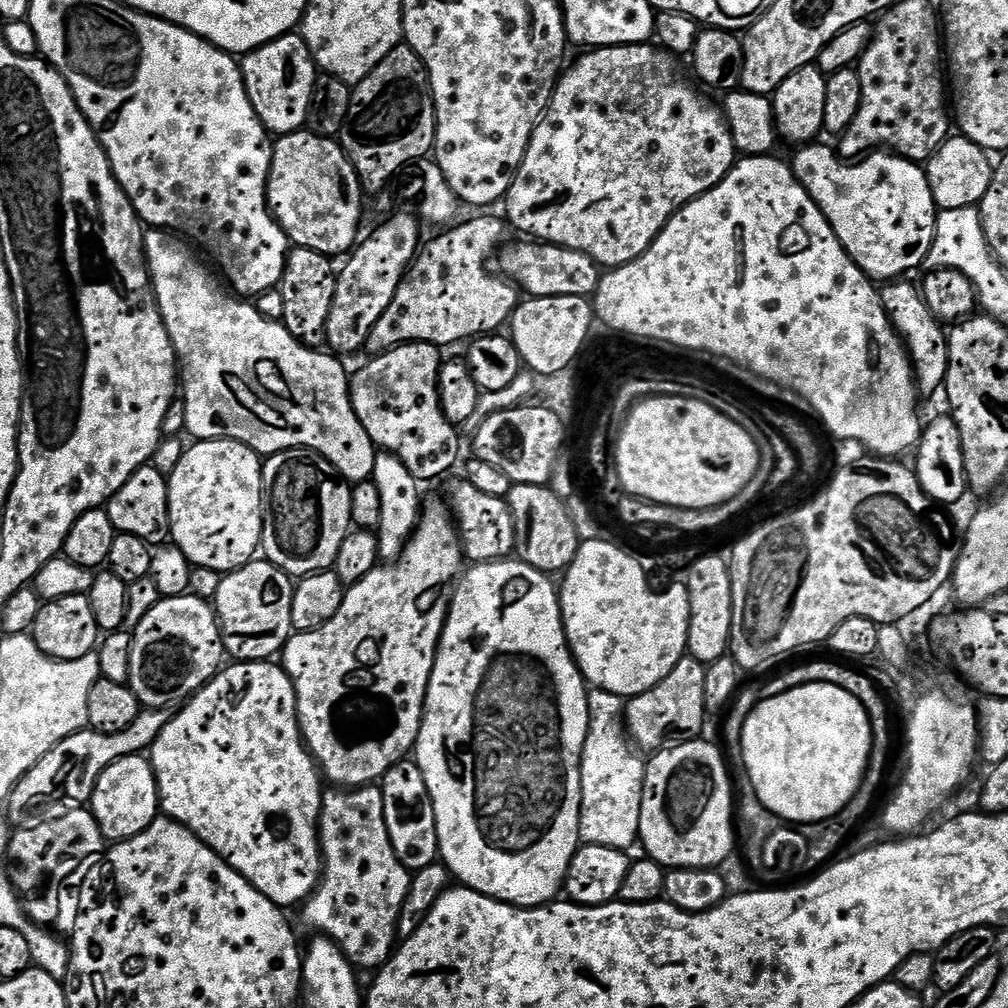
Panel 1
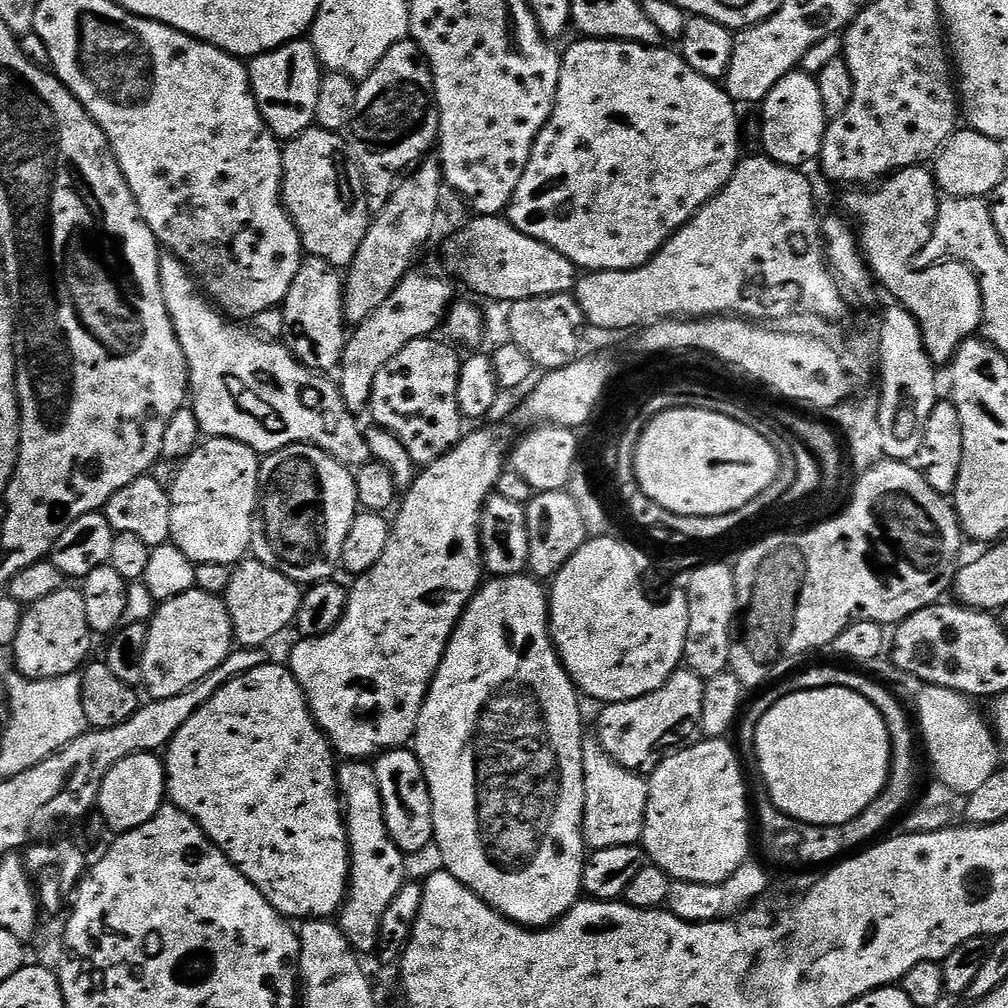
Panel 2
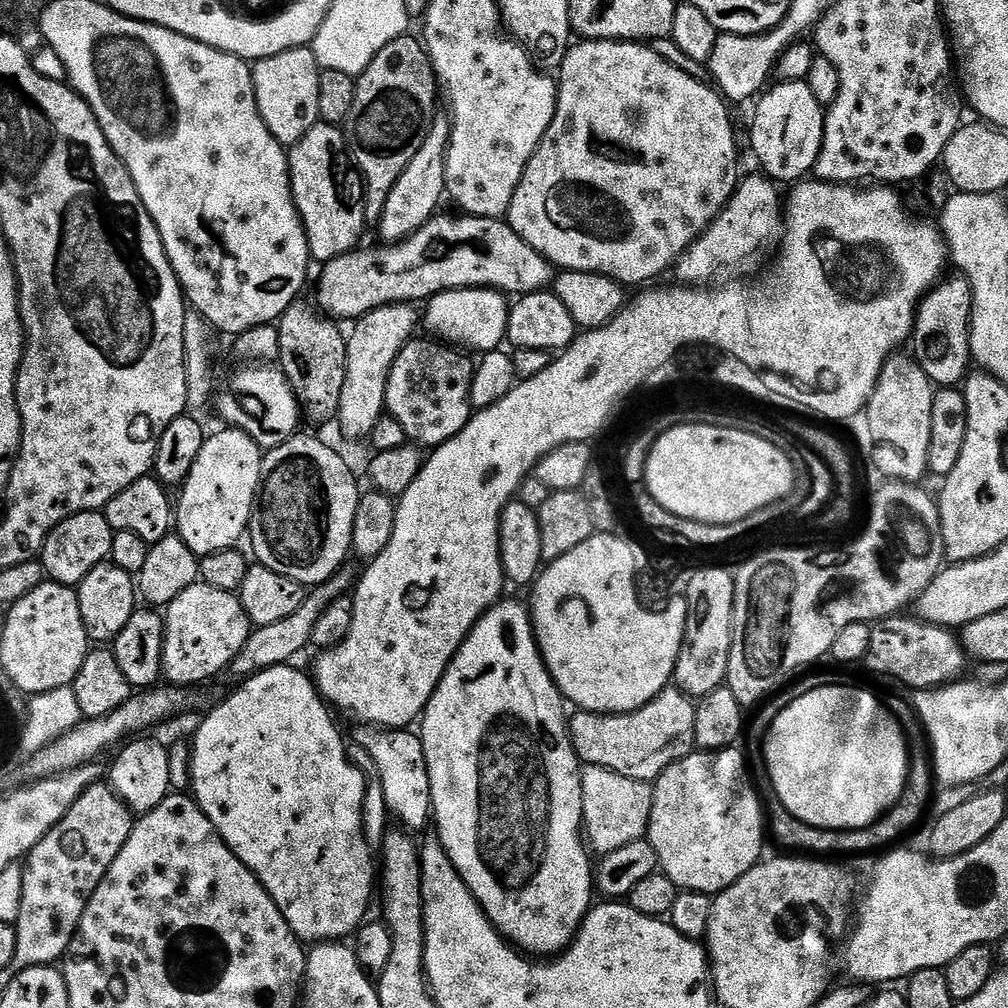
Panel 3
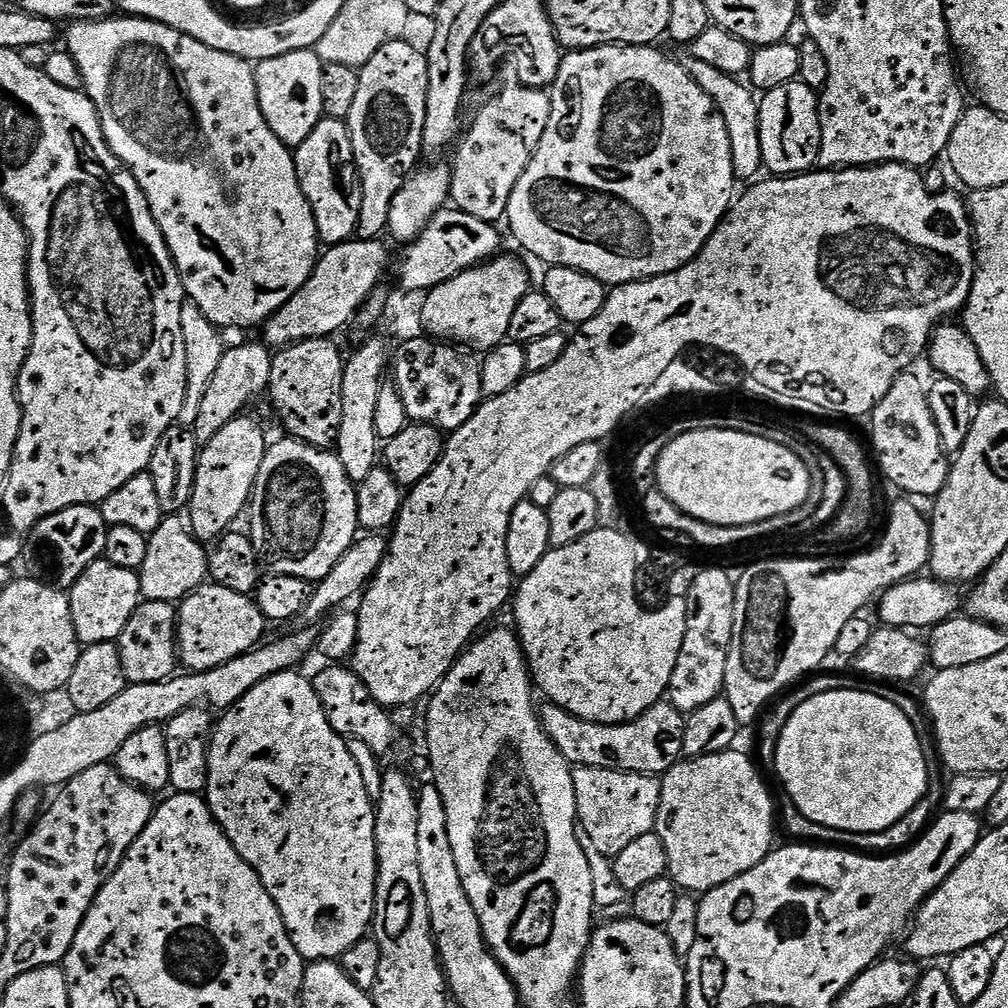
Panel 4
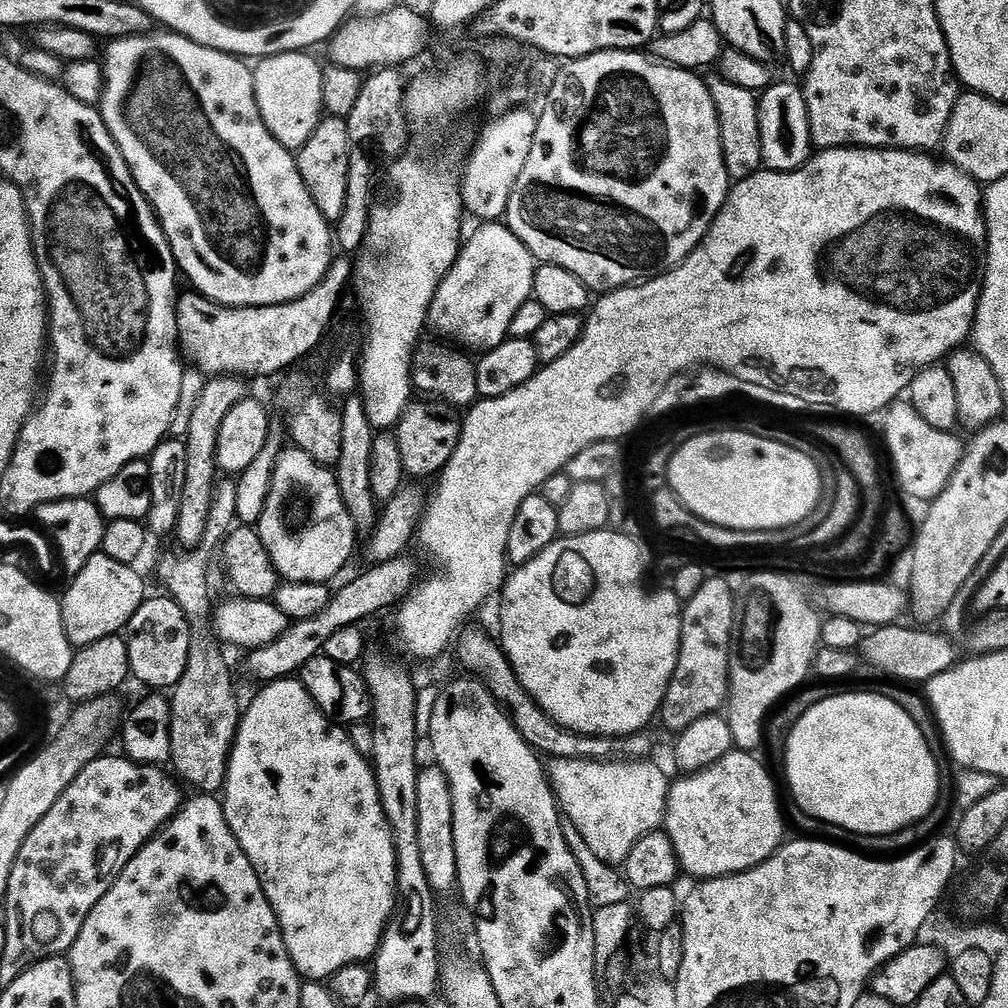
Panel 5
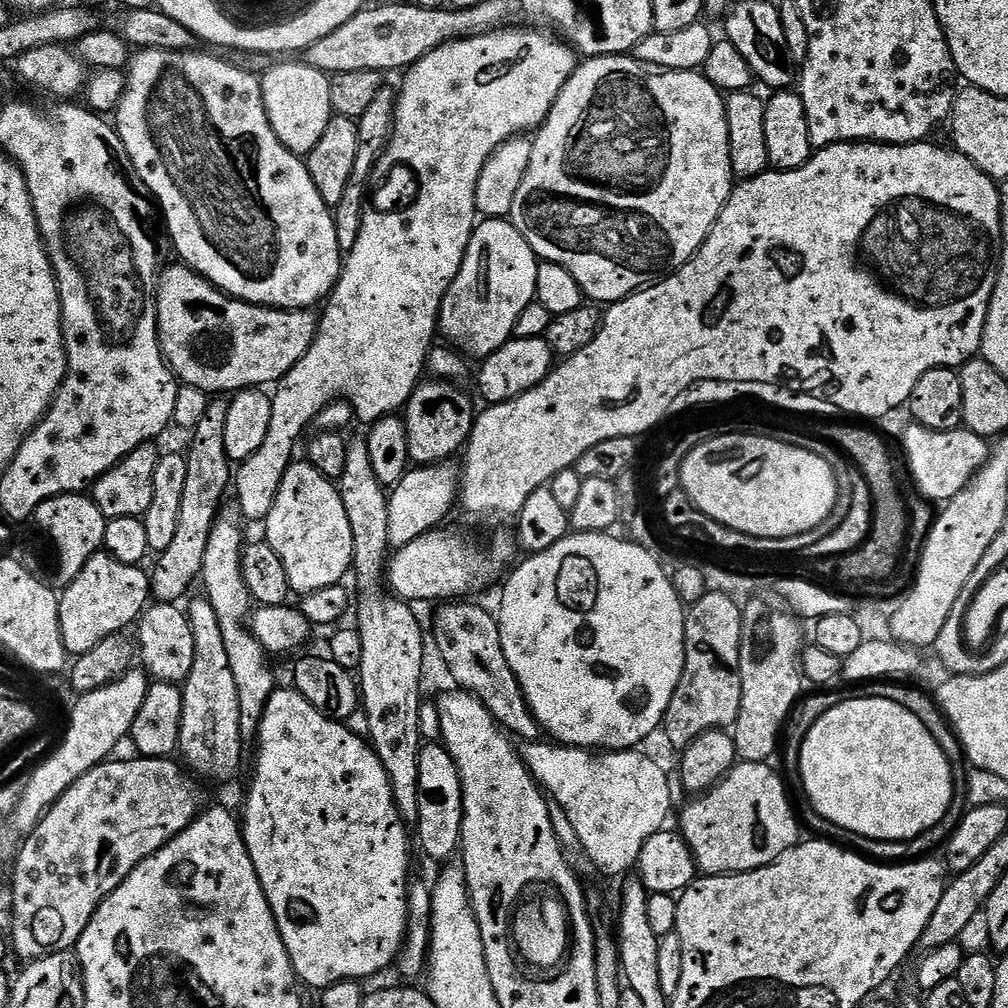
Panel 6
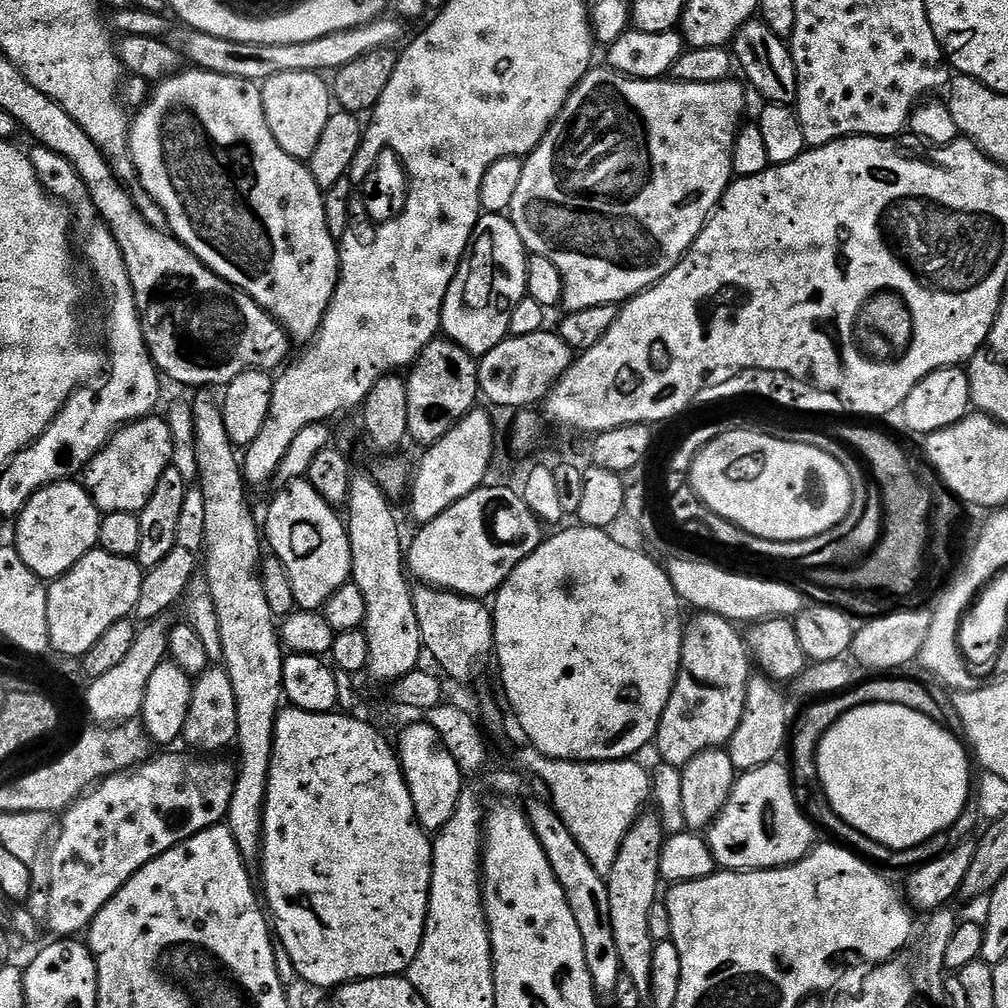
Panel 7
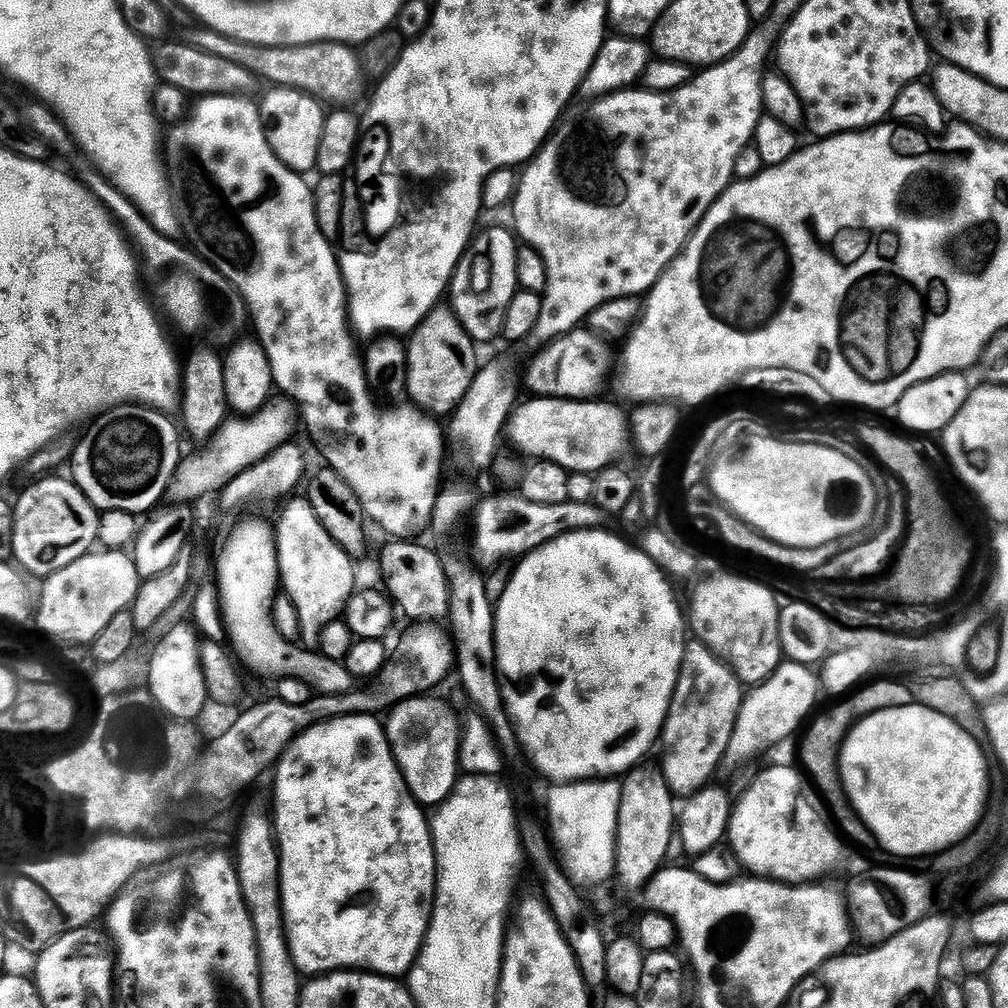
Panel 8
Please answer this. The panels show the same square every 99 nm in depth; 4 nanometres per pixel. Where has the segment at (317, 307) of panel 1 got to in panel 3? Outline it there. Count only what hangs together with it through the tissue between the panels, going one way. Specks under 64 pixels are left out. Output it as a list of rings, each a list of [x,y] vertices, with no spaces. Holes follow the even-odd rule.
[[[303,302],[291,304],[280,317],[280,357],[278,367],[296,392],[303,415],[312,420],[328,420],[337,415],[342,398],[342,382],[346,382],[346,350],[348,342],[341,325]]]

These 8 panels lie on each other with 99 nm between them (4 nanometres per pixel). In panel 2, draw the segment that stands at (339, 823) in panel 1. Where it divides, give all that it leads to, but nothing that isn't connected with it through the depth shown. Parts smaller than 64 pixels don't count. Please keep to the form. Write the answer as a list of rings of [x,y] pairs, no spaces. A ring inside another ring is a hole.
[[[345,759],[336,770],[336,786],[342,797],[344,825],[348,831],[348,895],[338,913],[340,929],[357,953],[376,952],[378,926],[390,902],[406,882],[406,856],[393,842],[387,829],[382,794],[378,790],[378,774],[371,763]]]

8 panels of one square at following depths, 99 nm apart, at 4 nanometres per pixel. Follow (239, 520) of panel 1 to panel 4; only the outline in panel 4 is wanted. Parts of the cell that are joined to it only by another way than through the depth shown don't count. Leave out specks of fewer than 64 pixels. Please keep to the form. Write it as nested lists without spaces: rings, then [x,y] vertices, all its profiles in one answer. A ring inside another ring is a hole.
[[[241,414],[224,425],[213,440],[202,448],[196,465],[196,481],[190,505],[190,531],[196,540],[220,540],[233,527],[232,520],[238,519],[240,511],[249,507],[265,451],[264,432],[247,414]]]

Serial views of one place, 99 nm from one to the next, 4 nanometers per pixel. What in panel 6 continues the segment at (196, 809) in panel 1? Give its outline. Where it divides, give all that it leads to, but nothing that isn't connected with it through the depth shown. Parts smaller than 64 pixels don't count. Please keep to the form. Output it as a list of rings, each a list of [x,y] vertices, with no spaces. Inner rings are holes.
[[[287,686],[277,687],[272,696],[265,704],[265,710],[260,718],[260,730],[258,733],[258,745],[260,749],[256,752],[256,773],[252,776],[252,789],[248,792],[248,801],[244,804],[244,816],[242,815],[242,831],[244,833],[244,841],[248,847],[250,858],[254,862],[254,870],[258,874],[258,882],[262,886],[262,890],[266,894],[266,898],[270,902],[270,910],[274,914],[274,918],[278,922],[278,930],[282,934],[282,942],[288,951],[288,957],[292,963],[292,969],[295,970],[297,977],[301,981],[304,980],[310,987],[315,990],[323,990],[329,988],[334,982],[339,980],[355,980],[357,982],[363,981],[363,976],[376,976],[383,968],[393,967],[394,961],[400,955],[400,948],[404,945],[404,934],[408,931],[408,886],[410,877],[408,877],[408,836],[410,840],[410,832],[406,827],[406,821],[400,812],[396,809],[396,800],[392,797],[392,787],[388,782],[388,775],[386,774],[382,762],[376,756],[376,751],[372,749],[371,743],[363,736],[355,736],[349,730],[347,723],[339,720],[331,720],[322,715],[318,710],[314,710],[314,706],[310,706],[310,702],[306,702],[306,698],[302,698],[302,694],[296,691],[295,687]]]

